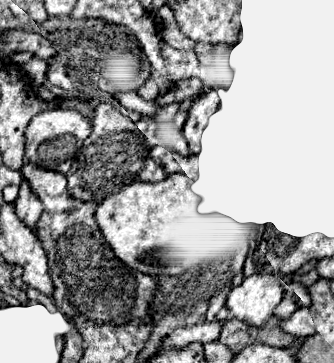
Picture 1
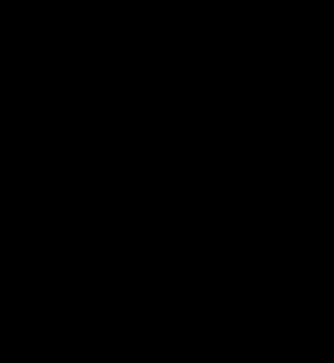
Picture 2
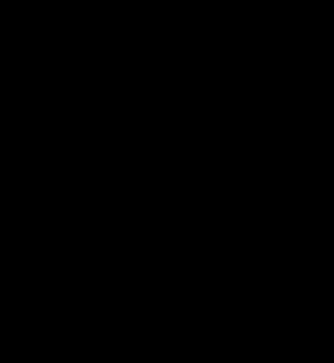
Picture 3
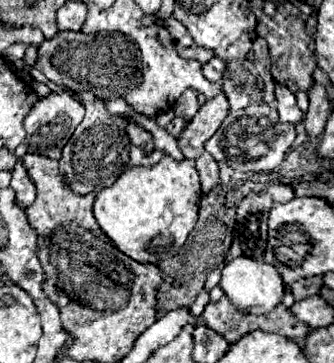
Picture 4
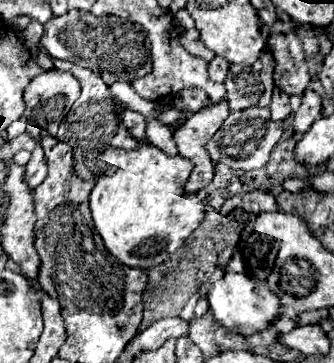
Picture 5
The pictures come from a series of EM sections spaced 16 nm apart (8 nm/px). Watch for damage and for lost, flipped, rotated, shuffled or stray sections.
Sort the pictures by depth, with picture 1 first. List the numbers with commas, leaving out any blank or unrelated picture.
1, 5, 4

